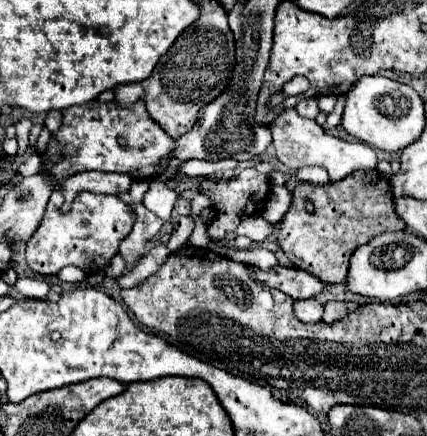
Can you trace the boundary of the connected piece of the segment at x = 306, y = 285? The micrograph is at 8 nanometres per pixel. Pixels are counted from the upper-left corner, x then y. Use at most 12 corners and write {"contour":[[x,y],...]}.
{"contour":[[300,268],[254,270],[254,278],[294,300],[316,298],[324,284]]}

